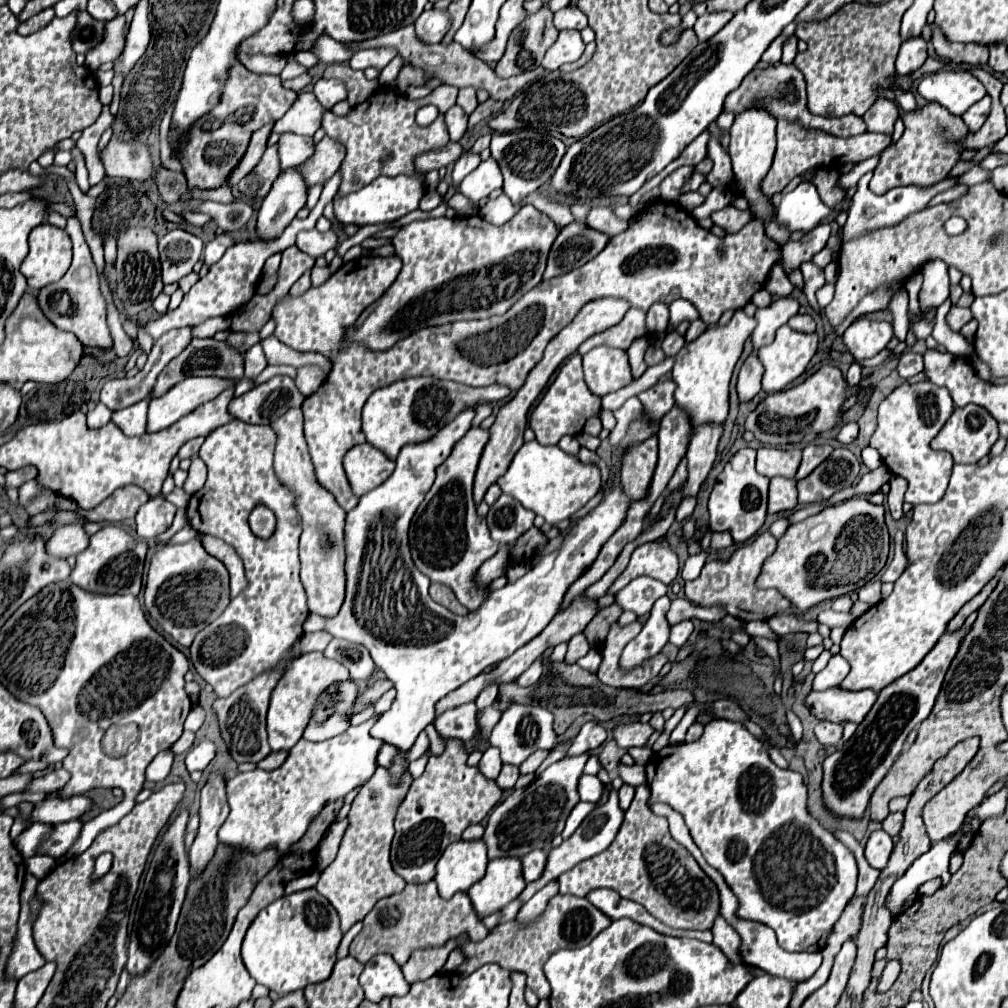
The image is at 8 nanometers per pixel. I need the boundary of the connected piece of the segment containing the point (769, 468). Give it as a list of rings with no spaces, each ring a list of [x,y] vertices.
[[[763,446],[757,450],[757,472],[773,478],[795,478],[795,472],[801,462],[801,448],[773,448]]]

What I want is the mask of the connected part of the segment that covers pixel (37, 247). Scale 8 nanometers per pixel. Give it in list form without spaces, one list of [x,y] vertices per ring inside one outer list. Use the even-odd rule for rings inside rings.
[[[49,222],[35,226],[29,234],[29,254],[21,264],[31,290],[41,290],[45,284],[57,282],[71,264],[71,238],[67,230]]]

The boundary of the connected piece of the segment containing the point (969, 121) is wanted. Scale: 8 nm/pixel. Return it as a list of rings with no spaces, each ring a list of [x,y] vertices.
[[[985,96],[977,104],[973,104],[973,108],[969,108],[963,114],[963,120],[965,120],[965,124],[969,126],[971,132],[975,132],[975,130],[979,130],[983,126],[983,122],[985,122],[985,118],[989,114],[989,106],[991,106],[991,96]]]

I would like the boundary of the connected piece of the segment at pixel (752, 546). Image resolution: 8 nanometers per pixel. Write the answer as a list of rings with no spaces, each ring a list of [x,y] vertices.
[[[763,532],[757,538],[739,544],[729,560],[721,560],[721,558],[707,560],[701,570],[701,576],[697,580],[685,582],[683,592],[685,592],[687,600],[697,606],[707,606],[707,608],[721,606],[721,608],[725,608],[725,612],[729,612],[731,616],[735,616],[743,622],[745,620],[767,622],[769,618],[787,612],[791,608],[791,602],[785,596],[781,596],[777,590],[759,590],[753,586],[757,572],[761,572],[761,564],[765,562],[767,556],[771,556],[775,552],[775,548],[777,548],[777,540],[769,532]]]

